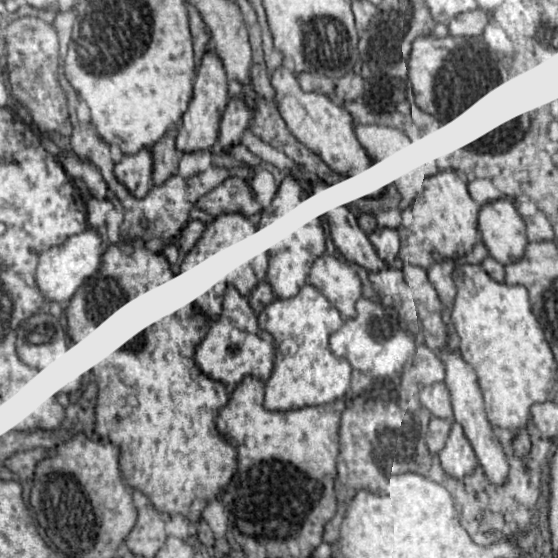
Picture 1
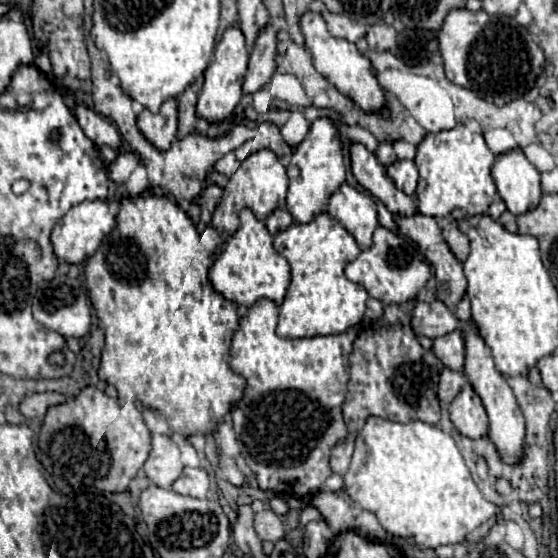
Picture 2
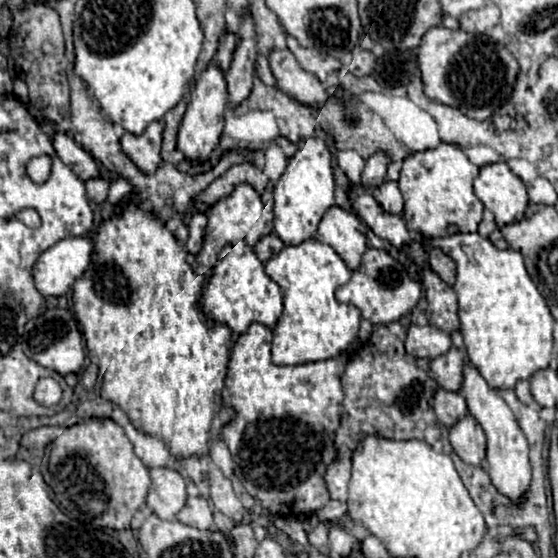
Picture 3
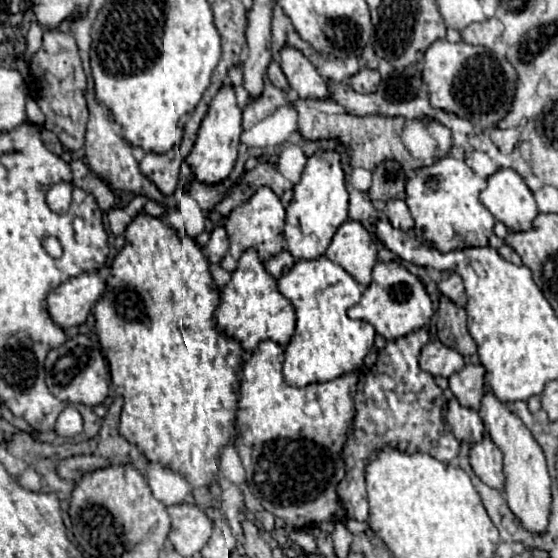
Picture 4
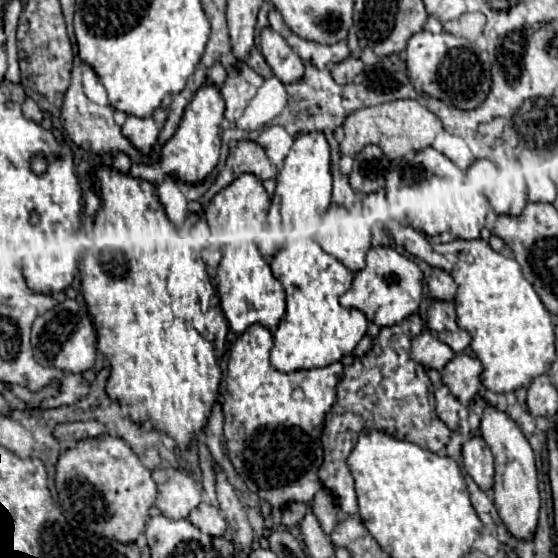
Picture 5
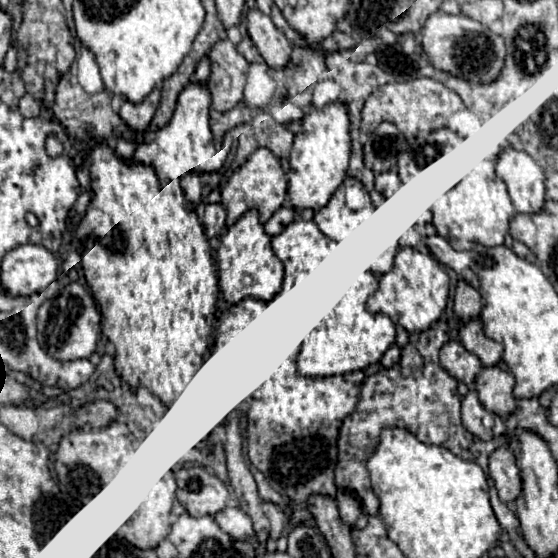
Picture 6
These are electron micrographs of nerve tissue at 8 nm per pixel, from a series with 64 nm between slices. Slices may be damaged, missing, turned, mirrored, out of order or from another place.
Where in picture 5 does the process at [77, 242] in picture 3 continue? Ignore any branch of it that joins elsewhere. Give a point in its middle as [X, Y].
[51, 270]

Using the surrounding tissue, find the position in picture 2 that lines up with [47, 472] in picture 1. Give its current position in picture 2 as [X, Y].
[52, 415]

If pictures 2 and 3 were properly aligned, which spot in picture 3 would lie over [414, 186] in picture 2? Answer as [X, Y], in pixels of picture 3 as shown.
[400, 208]

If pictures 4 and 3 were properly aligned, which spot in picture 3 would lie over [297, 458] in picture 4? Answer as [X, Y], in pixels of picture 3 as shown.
[281, 439]

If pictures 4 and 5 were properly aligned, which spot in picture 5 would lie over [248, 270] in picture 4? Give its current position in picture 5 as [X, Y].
[239, 253]

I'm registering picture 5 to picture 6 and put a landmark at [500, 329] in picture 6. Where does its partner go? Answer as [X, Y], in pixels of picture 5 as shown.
[473, 320]

